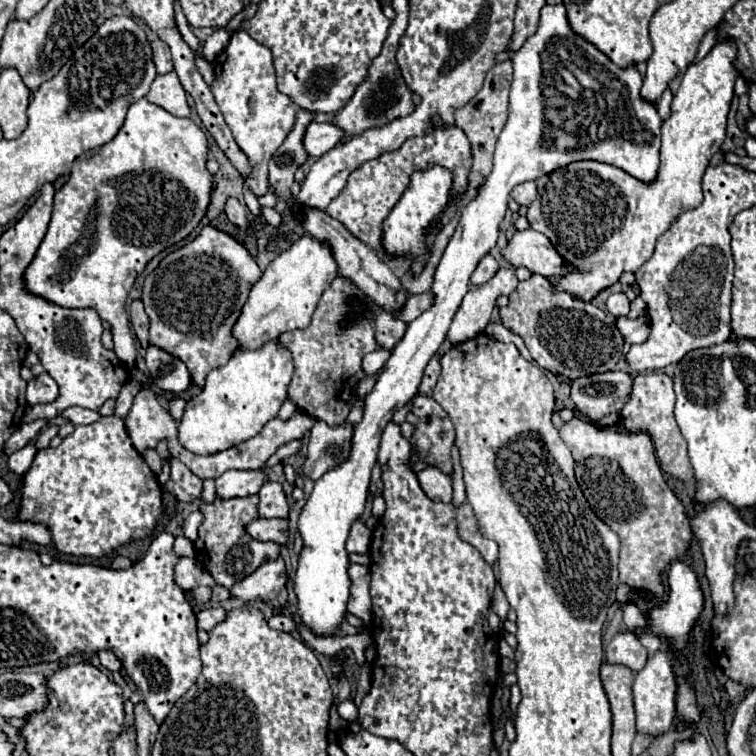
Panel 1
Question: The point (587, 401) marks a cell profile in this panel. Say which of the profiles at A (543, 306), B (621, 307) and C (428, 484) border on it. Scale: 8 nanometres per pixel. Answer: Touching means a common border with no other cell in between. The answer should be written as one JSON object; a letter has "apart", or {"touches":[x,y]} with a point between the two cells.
{"A":{"touches":[592,374]},"B":"apart","C":"apart"}

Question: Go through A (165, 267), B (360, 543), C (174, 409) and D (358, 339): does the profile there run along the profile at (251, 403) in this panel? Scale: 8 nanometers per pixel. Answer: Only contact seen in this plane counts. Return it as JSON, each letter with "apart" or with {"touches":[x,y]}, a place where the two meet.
{"A":{"touches":[218,366]},"B":"apart","C":{"touches":[183,410]},"D":{"touches":[292,365]}}

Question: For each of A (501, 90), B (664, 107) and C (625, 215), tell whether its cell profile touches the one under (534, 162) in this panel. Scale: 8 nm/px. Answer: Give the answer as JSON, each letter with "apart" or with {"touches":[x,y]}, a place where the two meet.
{"A":{"touches":[506,120]},"B":{"touches":[658,114]},"C":{"touches":[613,164]}}

